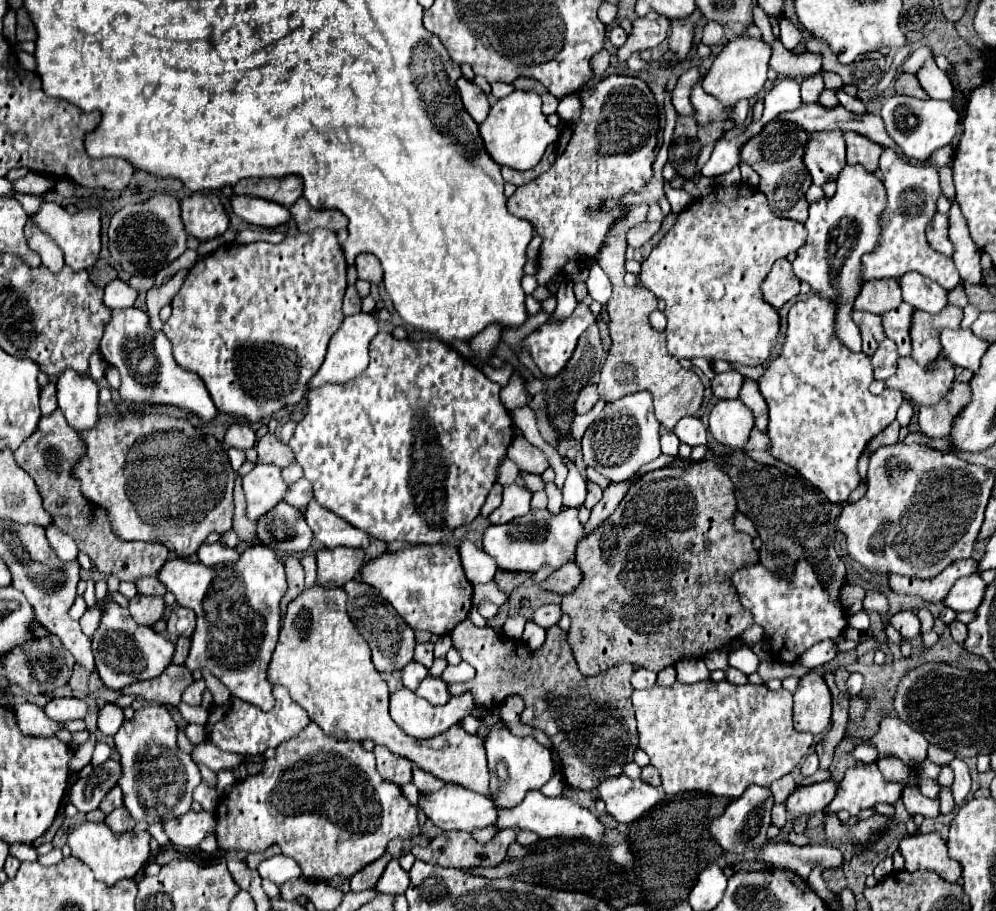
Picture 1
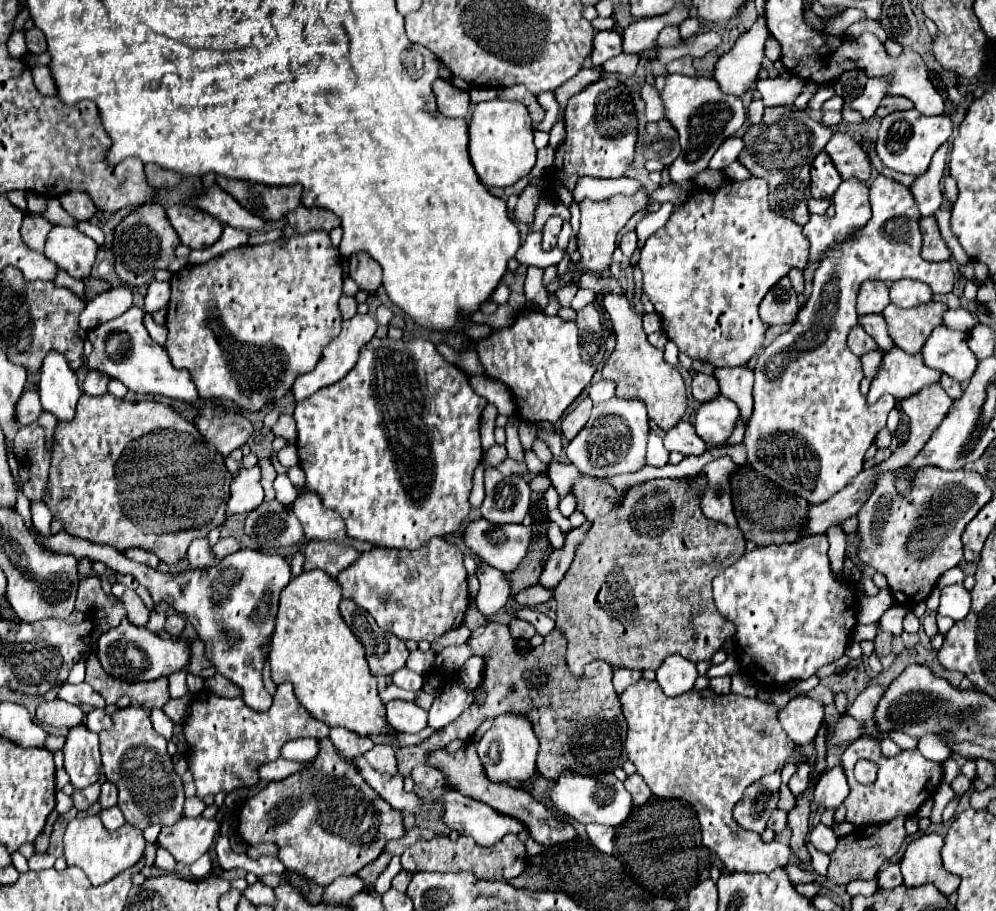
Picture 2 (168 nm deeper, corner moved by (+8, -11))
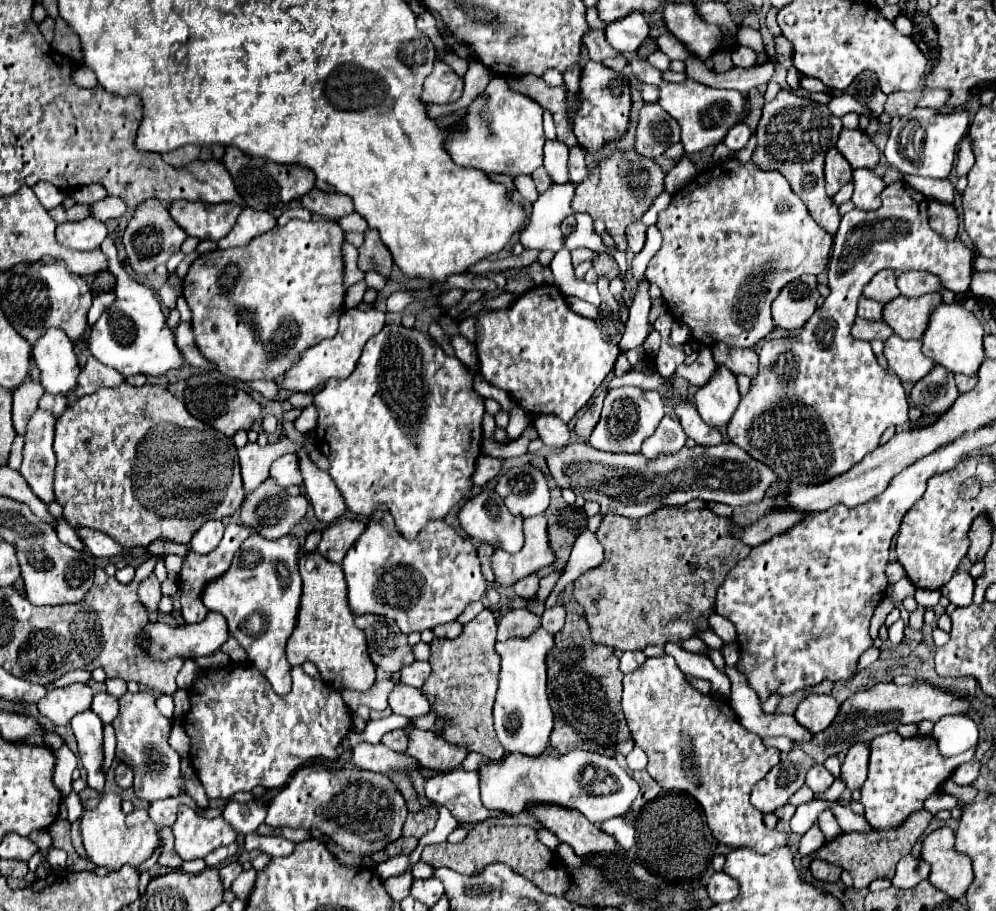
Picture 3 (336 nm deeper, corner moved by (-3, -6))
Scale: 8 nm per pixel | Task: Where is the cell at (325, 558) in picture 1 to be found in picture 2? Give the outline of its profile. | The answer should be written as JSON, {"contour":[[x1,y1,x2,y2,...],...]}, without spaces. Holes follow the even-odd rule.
{"contour":[[309,542,305,546,305,570,323,570,329,576,337,578,337,574,349,568,359,558,359,552,345,544,319,544]]}

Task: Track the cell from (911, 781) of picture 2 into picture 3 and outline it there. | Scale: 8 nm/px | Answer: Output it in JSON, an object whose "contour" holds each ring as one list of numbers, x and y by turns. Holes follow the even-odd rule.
{"contour":[[896,731,880,735,872,743,868,779,862,785,864,815,874,829,892,829,906,821,906,817,924,807,924,801,940,789,956,765,974,759,974,749,954,757,942,757,932,735,904,739]]}

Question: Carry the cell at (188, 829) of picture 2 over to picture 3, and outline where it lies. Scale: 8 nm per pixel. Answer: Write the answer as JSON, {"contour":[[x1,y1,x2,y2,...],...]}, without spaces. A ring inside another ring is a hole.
{"contour":[[182,805,178,809,178,819,172,825,176,839,176,853,184,859,202,859,220,845,230,845,236,841,238,831,224,821,224,817,206,819,194,813,194,809]]}

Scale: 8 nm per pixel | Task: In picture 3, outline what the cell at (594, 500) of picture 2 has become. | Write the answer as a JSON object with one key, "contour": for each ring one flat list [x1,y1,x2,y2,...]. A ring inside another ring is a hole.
{"contour":[[574,441,550,453,546,463,560,487,572,487,576,495,598,501,604,515,618,513,632,519,650,515,658,511,658,507,674,507,692,499,744,507,748,503,758,503,768,487,778,481,770,467,752,459,734,443,712,447,696,445,694,449,684,447,678,453,662,453,656,459,646,459,642,453,604,453,590,447,588,441]]}

